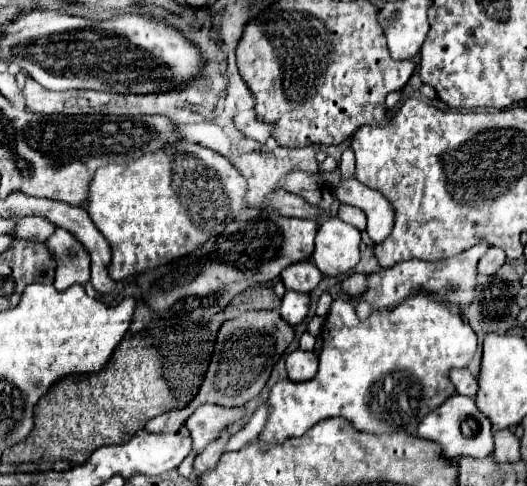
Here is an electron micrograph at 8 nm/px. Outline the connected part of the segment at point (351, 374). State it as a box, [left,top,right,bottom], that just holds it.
[260,293,478,443]

